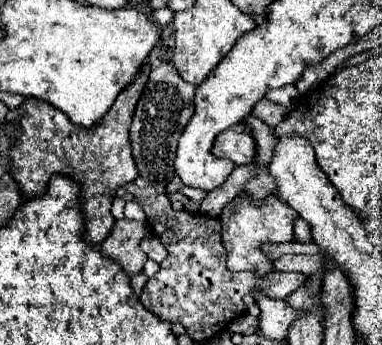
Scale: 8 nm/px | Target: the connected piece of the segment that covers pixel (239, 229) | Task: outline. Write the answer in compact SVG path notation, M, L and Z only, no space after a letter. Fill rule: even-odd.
M244 195L244 199L236 199L224 207L222 213L222 243L228 251L228 269L230 271L252 271L258 277L274 273L274 259L264 255L260 249L264 243L290 243L294 241L294 221L296 211L292 211L282 199L270 195L262 207L254 207L252 201Z

